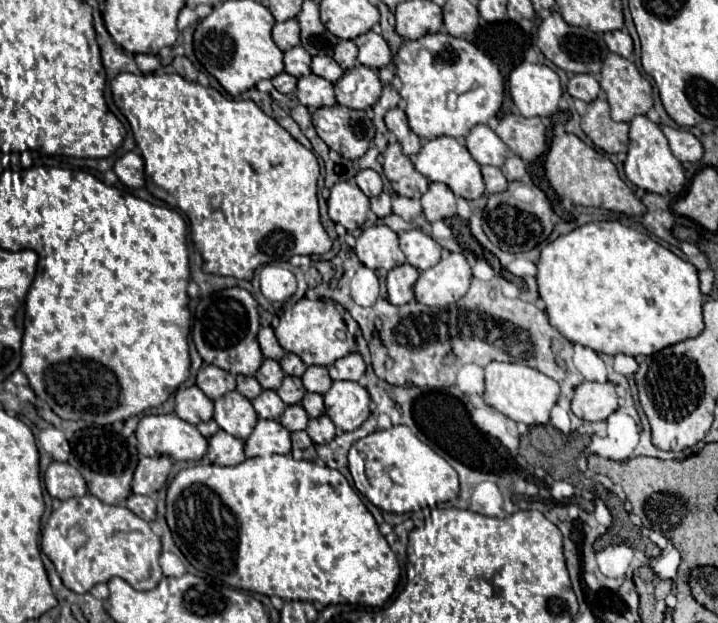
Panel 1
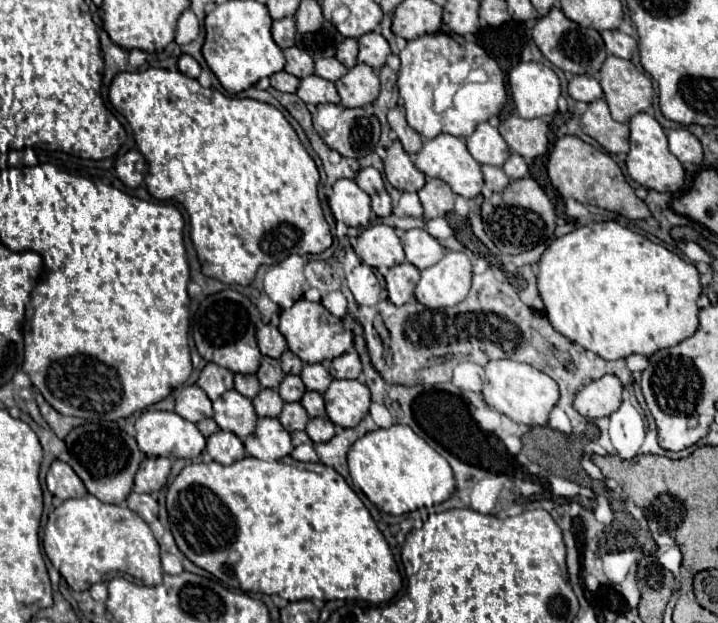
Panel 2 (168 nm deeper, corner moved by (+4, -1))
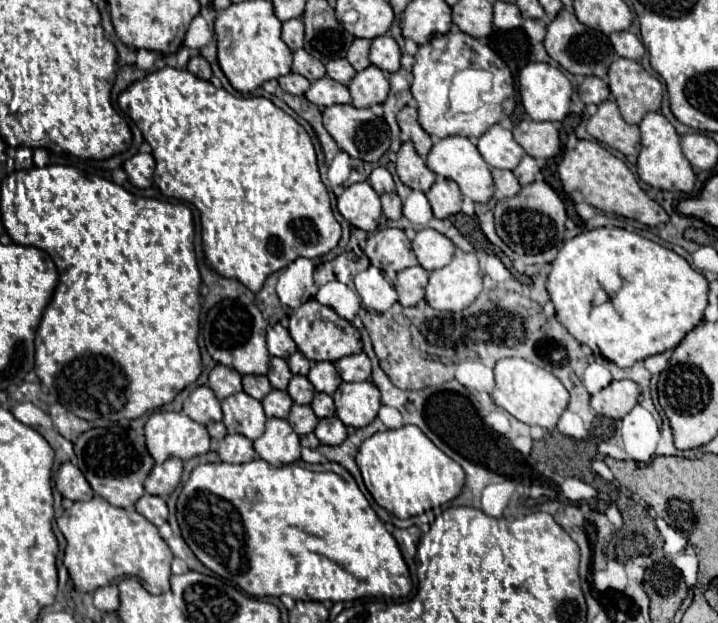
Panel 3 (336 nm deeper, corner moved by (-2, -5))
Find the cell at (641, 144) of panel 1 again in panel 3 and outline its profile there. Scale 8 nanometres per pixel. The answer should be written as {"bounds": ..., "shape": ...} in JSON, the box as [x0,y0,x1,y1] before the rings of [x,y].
{"bounds":[637,113,695,193],"shape":[[[647,113],[639,123],[641,129],[641,153],[637,159],[637,175],[643,183],[663,189],[663,191],[683,191],[689,193],[695,183],[695,173],[691,163],[683,157],[679,135],[673,125],[661,113]]]}

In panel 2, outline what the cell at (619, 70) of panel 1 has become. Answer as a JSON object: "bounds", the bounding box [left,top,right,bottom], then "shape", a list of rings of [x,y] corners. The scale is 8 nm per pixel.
{"bounds":[601,55,653,123],"shape":[[[607,55],[601,67],[601,87],[615,121],[627,123],[633,115],[647,111],[653,99],[651,79],[631,61]]]}

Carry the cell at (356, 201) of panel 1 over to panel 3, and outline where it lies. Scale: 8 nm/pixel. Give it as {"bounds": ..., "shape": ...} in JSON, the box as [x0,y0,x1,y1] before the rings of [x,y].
{"bounds":[337,181,381,231],"shape":[[[367,181],[349,185],[337,199],[339,213],[357,229],[375,231],[381,217],[379,195]]]}

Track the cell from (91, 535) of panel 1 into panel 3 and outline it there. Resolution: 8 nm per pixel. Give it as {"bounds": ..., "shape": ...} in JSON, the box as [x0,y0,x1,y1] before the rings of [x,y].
{"bounds":[57,495,173,593],"shape":[[[95,495],[91,501],[73,503],[73,507],[57,519],[57,527],[67,541],[63,563],[75,589],[93,593],[117,577],[139,577],[151,593],[169,591],[173,553],[159,537],[157,527],[135,509],[113,507]]]}

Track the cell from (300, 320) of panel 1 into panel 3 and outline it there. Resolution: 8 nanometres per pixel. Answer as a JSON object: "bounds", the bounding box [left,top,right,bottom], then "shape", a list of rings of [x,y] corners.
{"bounds":[289,299,363,361],"shape":[[[309,299],[299,309],[293,309],[289,315],[289,333],[297,343],[297,349],[309,361],[339,361],[341,357],[359,353],[363,349],[361,335],[349,321],[341,319],[331,307],[319,305],[315,299]]]}

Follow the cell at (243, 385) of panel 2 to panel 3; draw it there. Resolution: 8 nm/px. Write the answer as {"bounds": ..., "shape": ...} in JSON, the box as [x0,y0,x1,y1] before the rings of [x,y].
{"bounds":[243,375,273,401],"shape":[[[245,375],[243,377],[243,391],[257,401],[261,401],[273,387],[269,385],[269,379],[265,375]]]}

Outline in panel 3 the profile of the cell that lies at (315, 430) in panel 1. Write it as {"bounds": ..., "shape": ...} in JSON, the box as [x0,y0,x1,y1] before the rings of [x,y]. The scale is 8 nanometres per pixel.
{"bounds":[315,417,347,445],"shape":[[[327,417],[319,421],[315,435],[321,441],[321,445],[339,445],[347,437],[347,427],[339,421],[339,417]]]}

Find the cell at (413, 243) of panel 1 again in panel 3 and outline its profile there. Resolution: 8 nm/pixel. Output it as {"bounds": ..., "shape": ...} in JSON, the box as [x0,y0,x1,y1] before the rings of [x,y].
{"bounds":[411,229,455,271],"shape":[[[435,229],[417,231],[411,245],[413,245],[413,251],[417,255],[419,265],[427,271],[445,267],[455,253],[455,245]]]}

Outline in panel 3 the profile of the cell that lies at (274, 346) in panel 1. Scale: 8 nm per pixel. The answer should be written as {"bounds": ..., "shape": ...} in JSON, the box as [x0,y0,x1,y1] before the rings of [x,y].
{"bounds":[267,323,297,359],"shape":[[[277,323],[267,331],[267,349],[269,349],[269,355],[287,359],[291,353],[297,351],[297,345],[291,339],[289,331],[281,323]]]}

